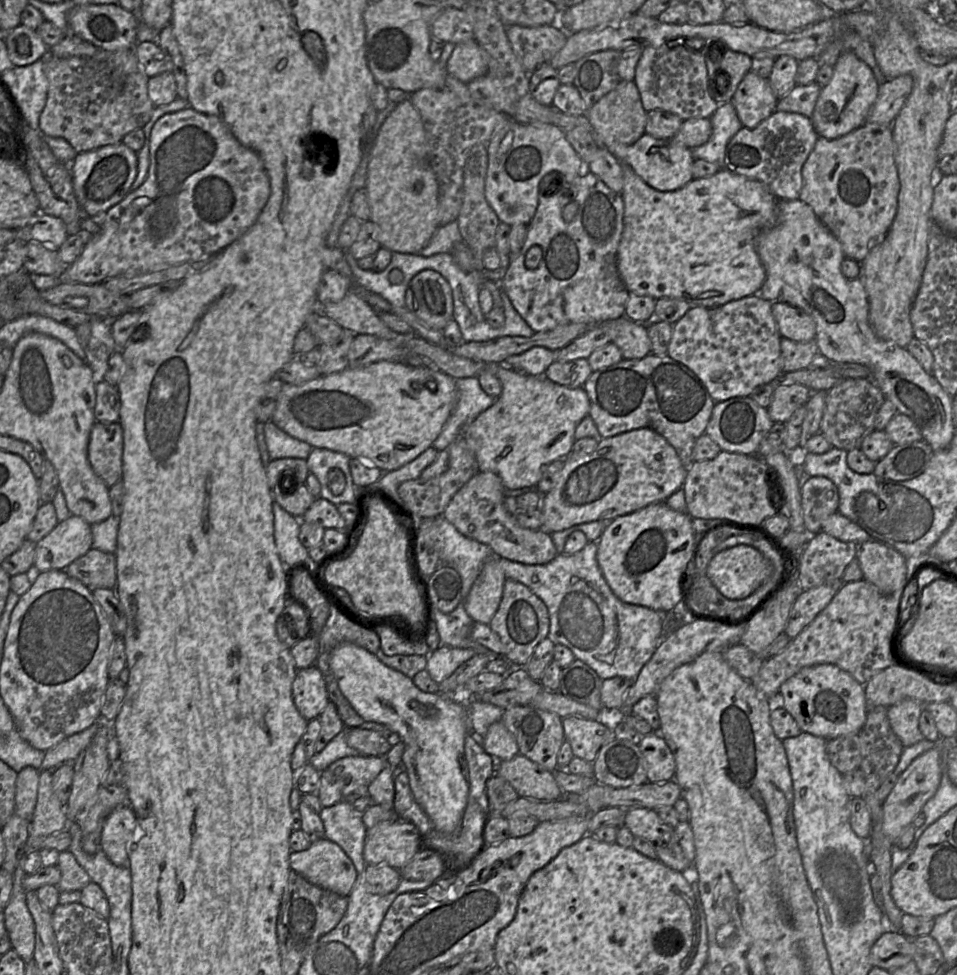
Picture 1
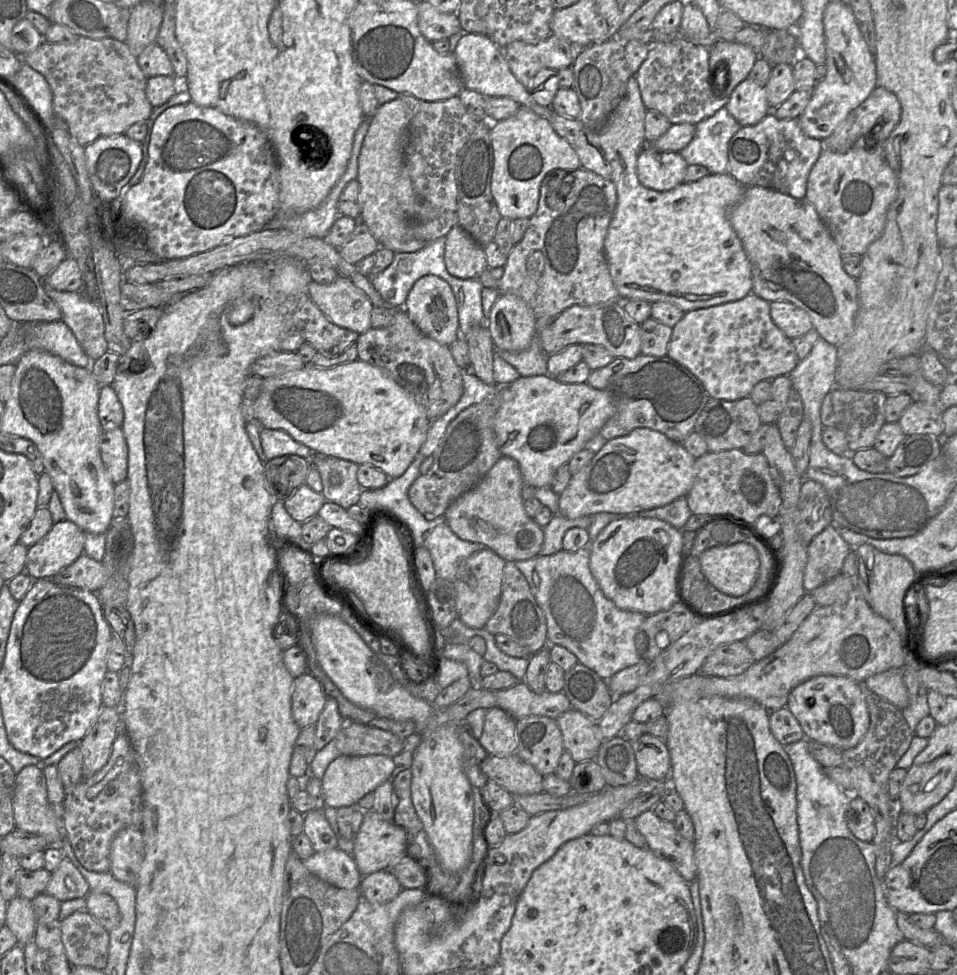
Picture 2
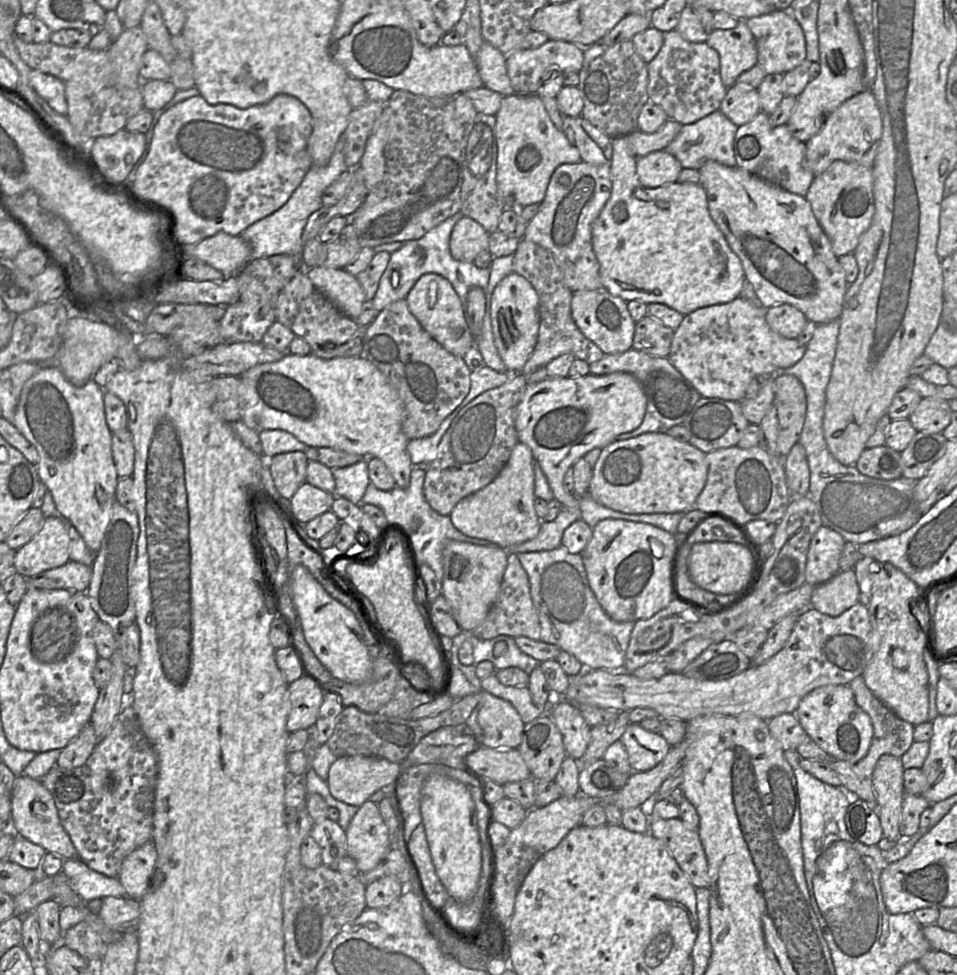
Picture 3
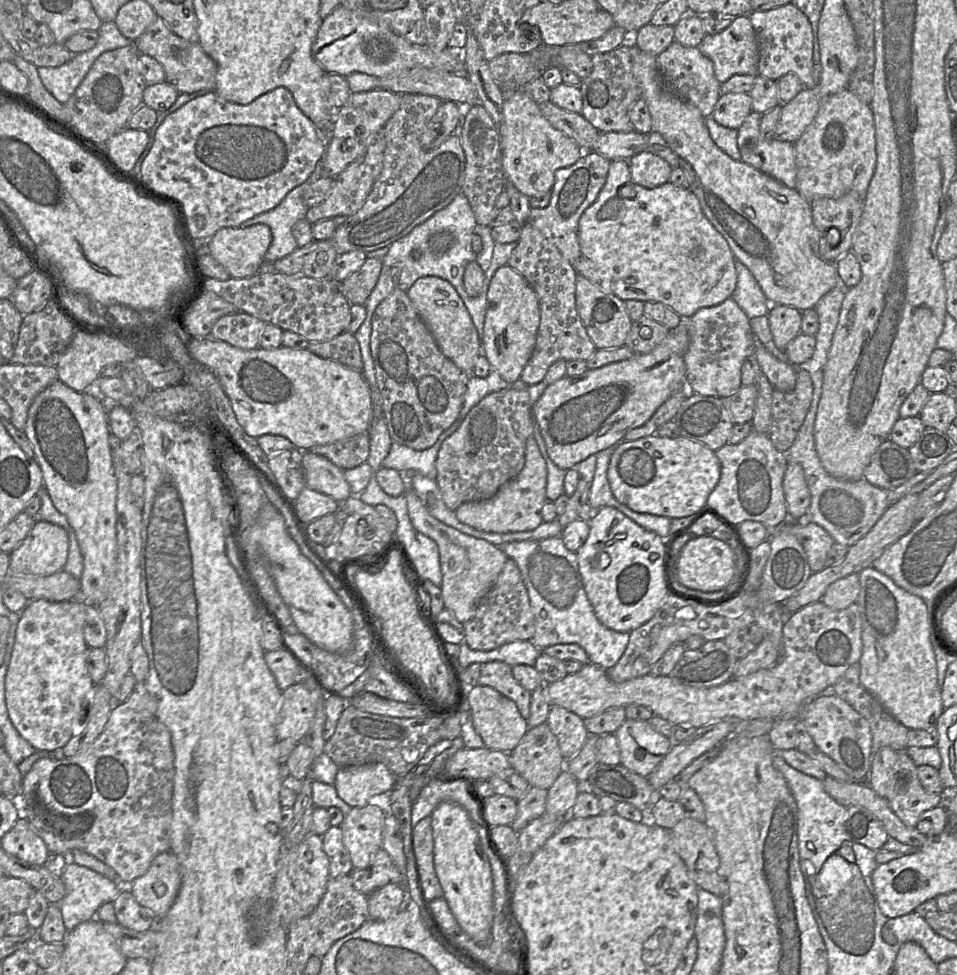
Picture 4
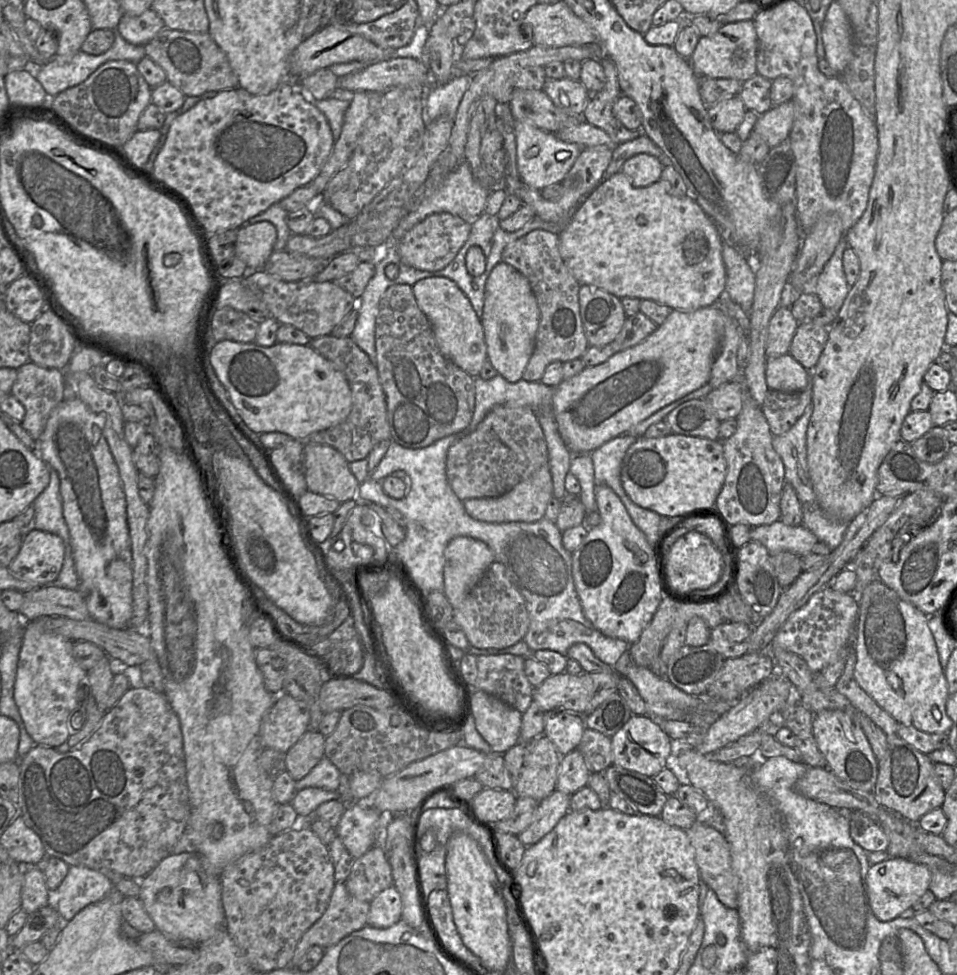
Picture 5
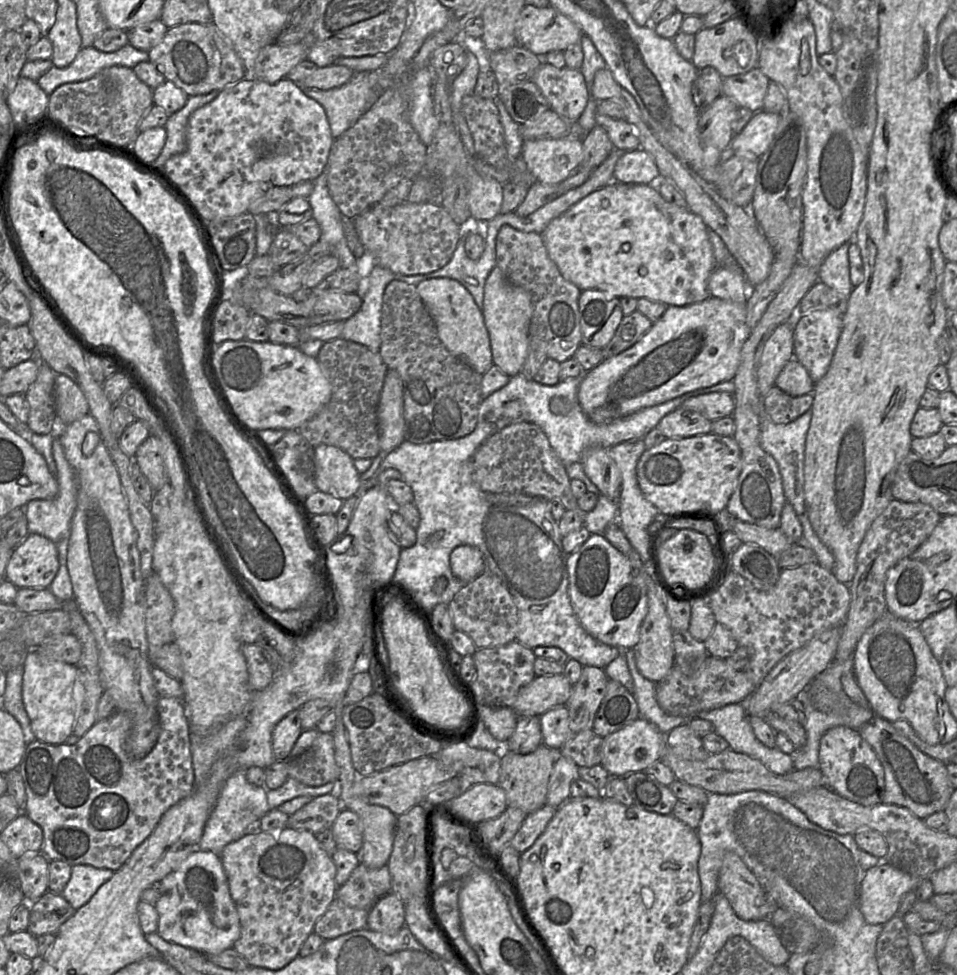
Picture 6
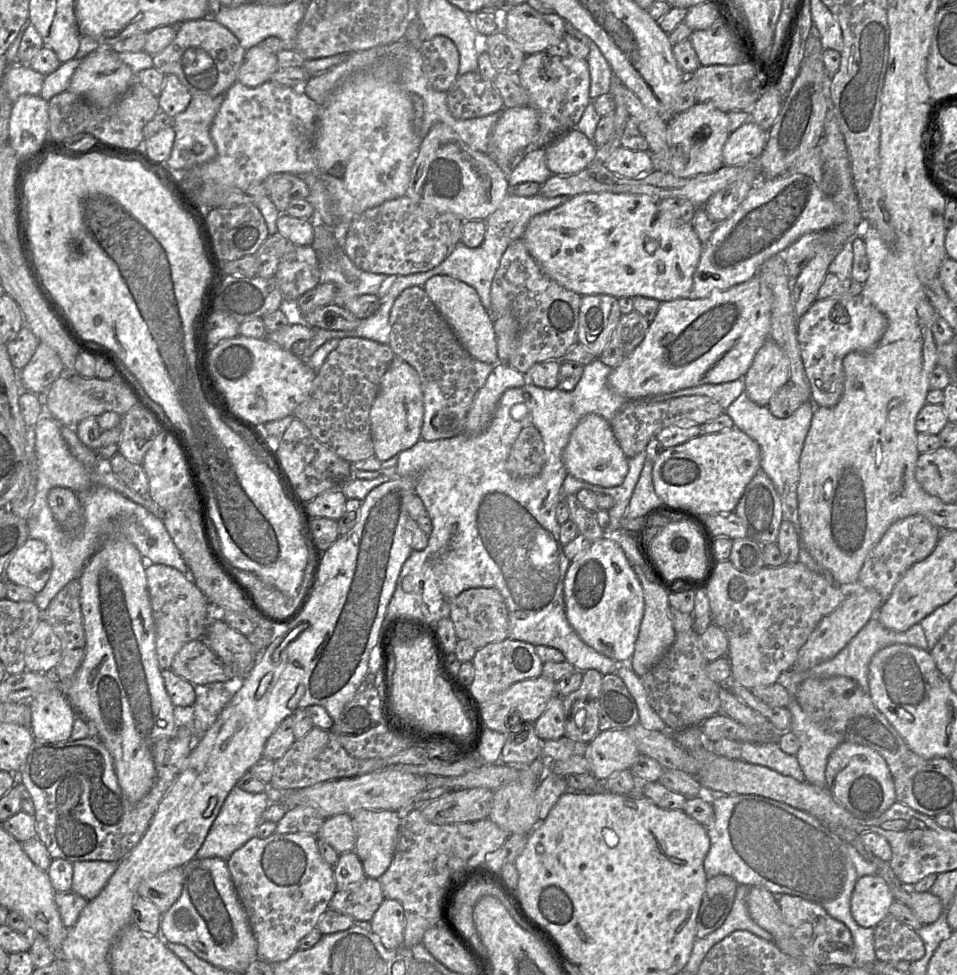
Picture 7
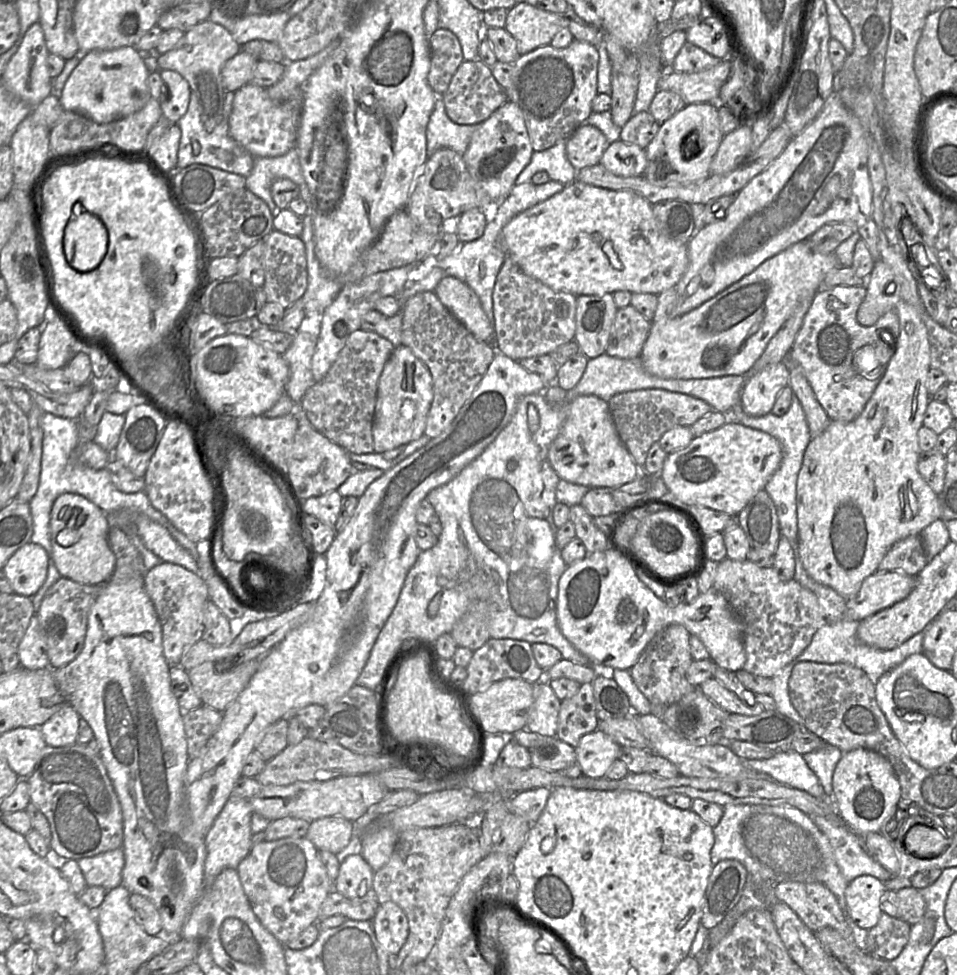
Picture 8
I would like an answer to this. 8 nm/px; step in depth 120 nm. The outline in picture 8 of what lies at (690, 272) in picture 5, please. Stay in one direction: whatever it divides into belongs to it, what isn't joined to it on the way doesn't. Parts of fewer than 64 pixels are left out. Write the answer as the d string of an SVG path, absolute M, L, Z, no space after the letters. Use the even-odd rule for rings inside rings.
M577 180L564 186L561 192L514 216L503 228L502 240L507 257L516 262L526 275L539 280L555 291L569 292L575 296L602 296L606 293L613 294L616 291L659 295L665 290L675 287L689 265L687 243L673 240L663 233L655 219L653 205L645 198L631 191L605 189Z

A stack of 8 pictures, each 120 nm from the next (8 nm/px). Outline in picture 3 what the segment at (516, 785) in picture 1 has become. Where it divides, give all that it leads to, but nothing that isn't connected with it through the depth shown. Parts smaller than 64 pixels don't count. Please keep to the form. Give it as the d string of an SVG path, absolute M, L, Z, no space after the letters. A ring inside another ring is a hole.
M481 745L467 755L465 763L479 779L489 779L501 786L531 778L518 749L493 750Z

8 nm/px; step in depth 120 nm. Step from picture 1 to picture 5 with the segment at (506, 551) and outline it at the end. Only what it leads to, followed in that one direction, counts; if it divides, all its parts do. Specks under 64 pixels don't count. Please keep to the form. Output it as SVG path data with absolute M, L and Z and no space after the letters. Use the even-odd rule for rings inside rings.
M549 462L541 466L530 478L518 483L509 492L494 498L470 498L464 502L466 512L474 519L488 523L533 523L545 515L553 496L553 481Z

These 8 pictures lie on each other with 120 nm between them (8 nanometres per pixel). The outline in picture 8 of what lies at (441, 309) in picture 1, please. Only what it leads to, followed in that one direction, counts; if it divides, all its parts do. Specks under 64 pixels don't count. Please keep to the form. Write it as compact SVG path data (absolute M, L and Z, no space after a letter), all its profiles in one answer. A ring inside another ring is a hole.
M447 276L440 280L434 293L477 340L492 344L494 327L478 296L466 283L456 277Z

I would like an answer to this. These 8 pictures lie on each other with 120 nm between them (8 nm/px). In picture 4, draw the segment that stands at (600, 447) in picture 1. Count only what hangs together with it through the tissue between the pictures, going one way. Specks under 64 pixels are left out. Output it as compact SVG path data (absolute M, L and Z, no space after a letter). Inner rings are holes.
M654 434L617 444L609 462L607 478L620 503L635 512L673 519L691 516L706 508L708 496L716 487L720 473L715 451L703 443L684 436L668 438Z

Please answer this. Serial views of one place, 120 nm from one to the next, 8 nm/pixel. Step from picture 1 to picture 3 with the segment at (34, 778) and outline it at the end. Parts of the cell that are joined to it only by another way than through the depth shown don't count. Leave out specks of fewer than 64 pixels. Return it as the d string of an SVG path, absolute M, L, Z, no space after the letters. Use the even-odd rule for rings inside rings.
M26 775L16 776L12 789L10 829L16 836L22 836L41 846L46 852L60 855L65 860L78 857L69 835L61 824L53 796L41 779L33 779Z

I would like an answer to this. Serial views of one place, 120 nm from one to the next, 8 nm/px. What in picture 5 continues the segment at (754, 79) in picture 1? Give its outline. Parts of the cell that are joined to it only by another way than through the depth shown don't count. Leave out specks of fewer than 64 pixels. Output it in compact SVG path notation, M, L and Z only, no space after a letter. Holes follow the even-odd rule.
M738 95L726 97L708 108L707 115L717 133L735 132L744 118L746 107Z

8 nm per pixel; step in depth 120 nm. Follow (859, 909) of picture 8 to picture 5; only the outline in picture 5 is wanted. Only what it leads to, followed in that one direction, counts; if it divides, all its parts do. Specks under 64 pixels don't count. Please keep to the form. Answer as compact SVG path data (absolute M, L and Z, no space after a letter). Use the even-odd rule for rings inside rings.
M890 857L870 865L867 877L867 897L877 919L890 921L912 908L913 904L929 889L930 869L920 863L901 857Z

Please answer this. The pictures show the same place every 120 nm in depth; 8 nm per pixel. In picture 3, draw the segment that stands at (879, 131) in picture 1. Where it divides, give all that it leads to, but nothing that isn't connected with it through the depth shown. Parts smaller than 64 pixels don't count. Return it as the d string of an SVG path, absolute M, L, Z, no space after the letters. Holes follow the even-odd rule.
M834 161L823 173L815 176L805 198L829 238L834 254L841 257L853 253L860 237L870 227L875 212L872 167Z

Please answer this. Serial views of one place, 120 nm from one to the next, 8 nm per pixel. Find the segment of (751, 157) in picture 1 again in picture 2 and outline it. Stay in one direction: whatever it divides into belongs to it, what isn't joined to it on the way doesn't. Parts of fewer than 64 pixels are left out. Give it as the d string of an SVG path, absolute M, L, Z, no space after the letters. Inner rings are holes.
M771 111L758 124L740 128L731 138L728 174L745 187L770 188L804 199L809 173L821 152L821 141L805 135L799 119L778 119Z

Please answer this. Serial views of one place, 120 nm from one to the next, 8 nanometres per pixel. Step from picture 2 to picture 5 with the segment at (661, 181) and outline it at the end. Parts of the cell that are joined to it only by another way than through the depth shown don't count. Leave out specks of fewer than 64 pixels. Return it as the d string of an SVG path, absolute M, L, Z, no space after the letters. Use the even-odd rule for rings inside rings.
M637 154L628 159L621 171L635 187L648 187L661 180L664 164L649 154Z

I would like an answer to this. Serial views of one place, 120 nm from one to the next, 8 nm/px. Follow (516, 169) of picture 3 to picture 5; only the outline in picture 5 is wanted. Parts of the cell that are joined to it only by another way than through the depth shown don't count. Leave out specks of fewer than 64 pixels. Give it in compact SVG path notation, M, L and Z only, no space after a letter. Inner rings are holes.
M515 120L513 128L517 143L519 175L525 184L539 191L562 182L583 149L576 143L562 141L555 133L544 131L526 121ZM559 151L570 152L570 157L566 160L558 160L556 156Z

